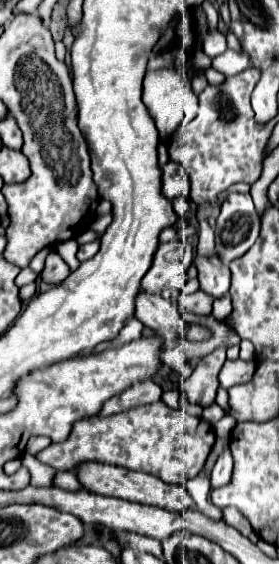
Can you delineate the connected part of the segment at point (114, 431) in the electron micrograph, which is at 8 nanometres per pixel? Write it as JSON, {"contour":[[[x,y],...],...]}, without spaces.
{"contour":[[[153,402],[113,416],[93,416],[87,420],[79,420],[75,422],[73,432],[65,442],[51,444],[43,452],[39,452],[37,458],[53,466],[55,470],[77,472],[79,464],[99,462],[147,472],[167,484],[185,484],[201,472],[213,444],[215,434],[209,422],[189,416],[183,410],[169,408],[163,402]]]}

